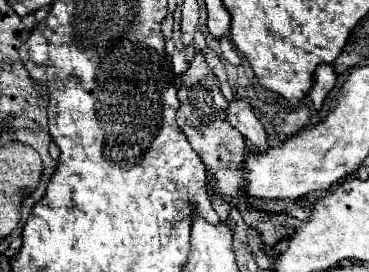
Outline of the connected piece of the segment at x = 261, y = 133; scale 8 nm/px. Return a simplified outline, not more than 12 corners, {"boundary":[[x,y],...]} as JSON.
{"boundary":[[234,99],[228,121],[258,153],[264,153],[268,137],[246,101]]}

